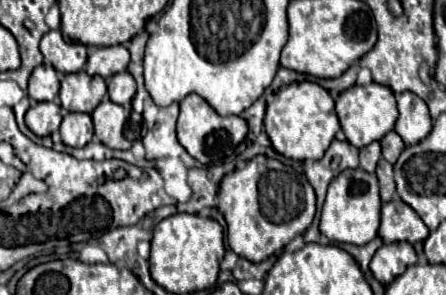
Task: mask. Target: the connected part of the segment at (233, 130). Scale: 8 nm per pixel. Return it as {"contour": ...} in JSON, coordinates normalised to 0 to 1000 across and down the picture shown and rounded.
{"contour":[[[422,319],[413,346],[404,346],[404,393],[395,420],[399,481],[417,502],[417,515],[453,556],[489,556],[516,536],[529,495],[552,468],[556,420],[538,393],[493,393],[457,332],[444,319]]]}

